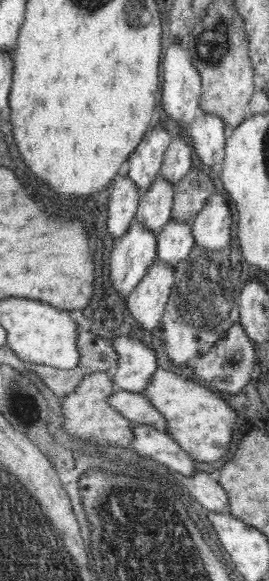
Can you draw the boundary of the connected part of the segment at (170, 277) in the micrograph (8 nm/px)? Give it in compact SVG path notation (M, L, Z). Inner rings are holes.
M154 260L140 284L126 298L128 313L138 321L144 331L152 331L161 325L166 301L175 283L176 271Z

